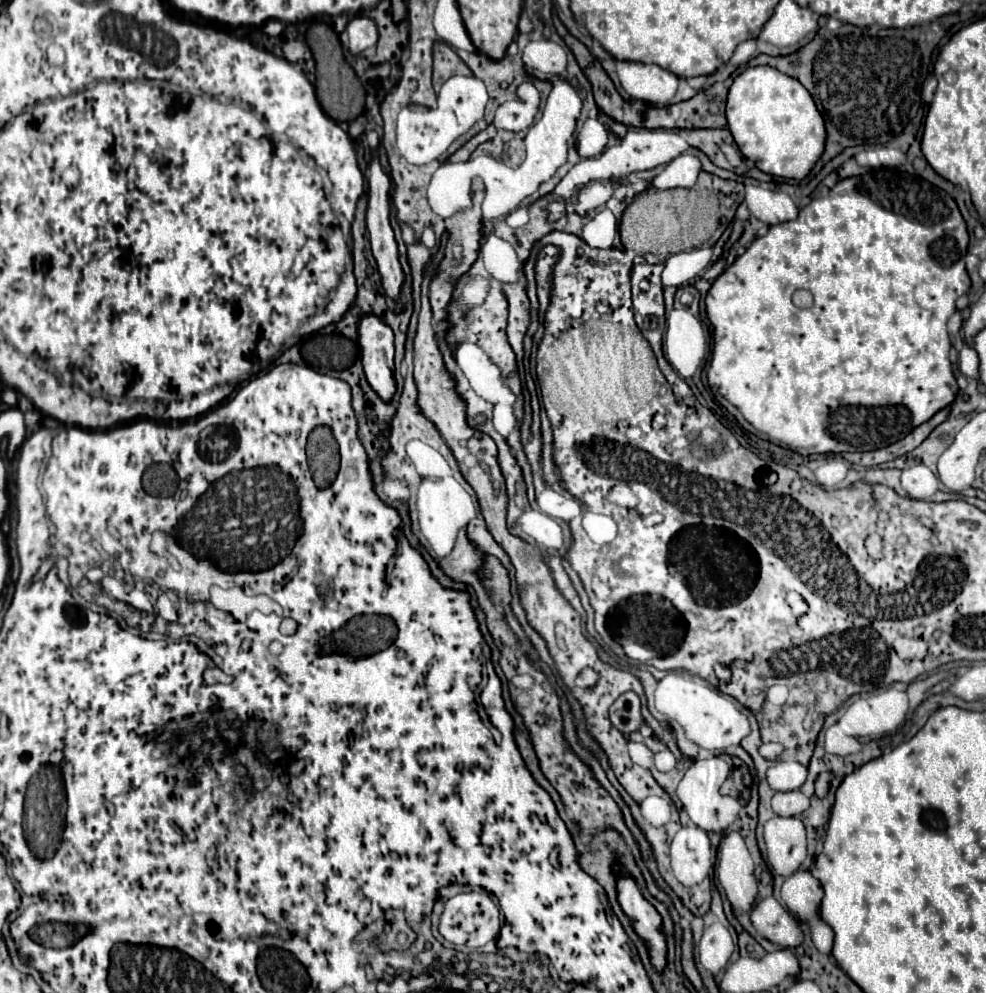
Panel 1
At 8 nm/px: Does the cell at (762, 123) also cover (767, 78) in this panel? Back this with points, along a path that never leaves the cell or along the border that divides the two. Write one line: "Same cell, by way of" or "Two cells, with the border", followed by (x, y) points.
Same cell, by way of (766, 101)

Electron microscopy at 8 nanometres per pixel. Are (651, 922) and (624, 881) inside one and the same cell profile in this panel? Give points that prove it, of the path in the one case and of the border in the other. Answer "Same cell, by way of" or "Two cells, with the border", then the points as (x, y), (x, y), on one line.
Same cell, by way of (637, 903)

